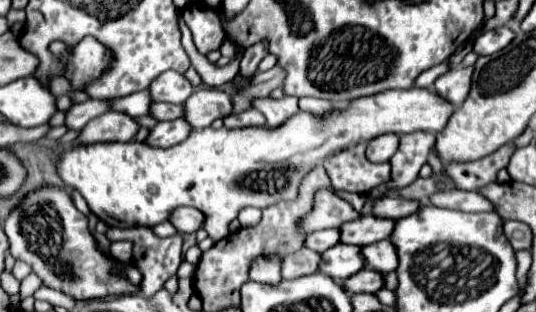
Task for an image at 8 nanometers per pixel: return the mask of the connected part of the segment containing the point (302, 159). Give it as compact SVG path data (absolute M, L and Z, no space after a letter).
M399 89L399 91L381 91L371 97L359 97L351 101L345 109L335 109L331 115L315 117L311 113L299 111L295 117L287 119L279 129L269 127L245 127L245 129L193 129L185 141L173 145L169 149L155 149L147 143L95 143L95 145L79 145L71 147L61 155L57 165L59 175L65 187L77 189L87 201L89 209L105 221L109 227L137 227L137 225L157 225L167 221L169 211L175 207L187 205L205 213L205 231L211 239L219 241L229 235L229 223L239 215L243 207L269 207L281 199L295 199L297 187L301 179L323 159L329 155L343 151L361 141L371 141L383 133L413 133L413 131L429 131L439 133L449 117L453 115L455 105L439 97L429 89Z

